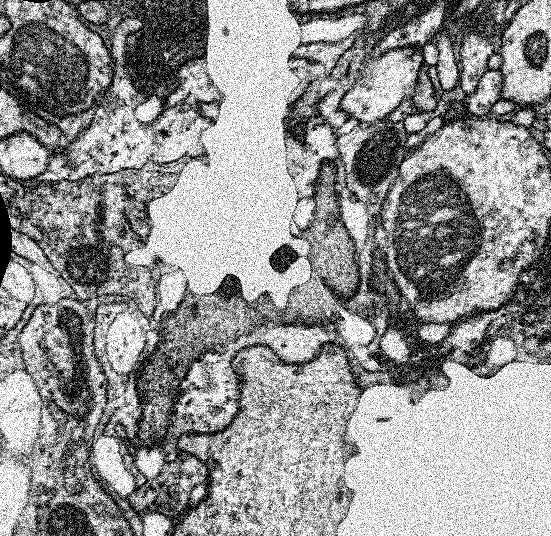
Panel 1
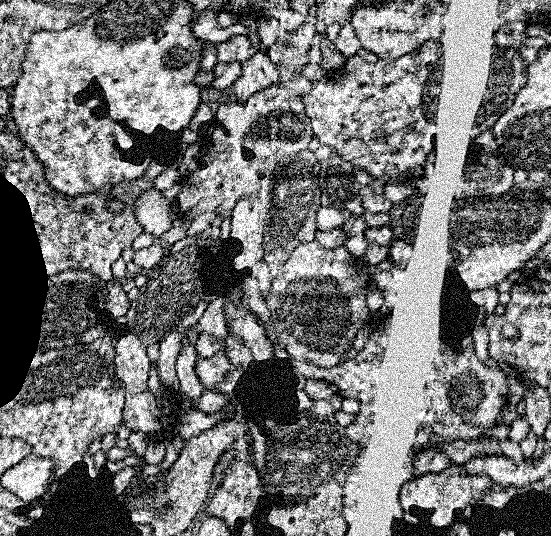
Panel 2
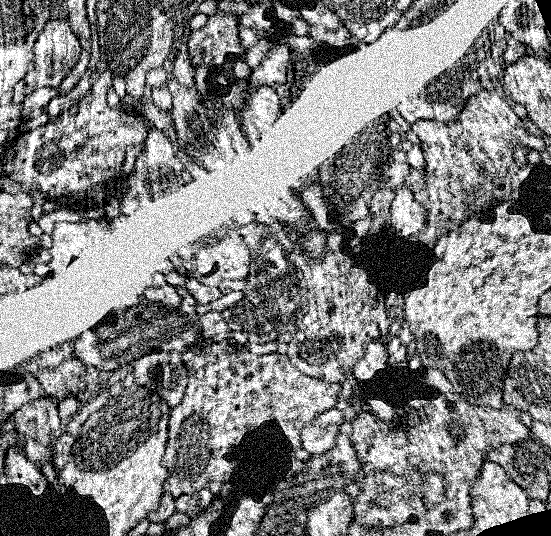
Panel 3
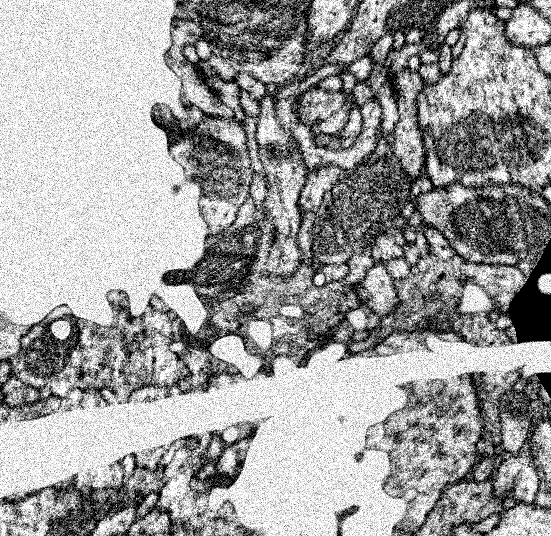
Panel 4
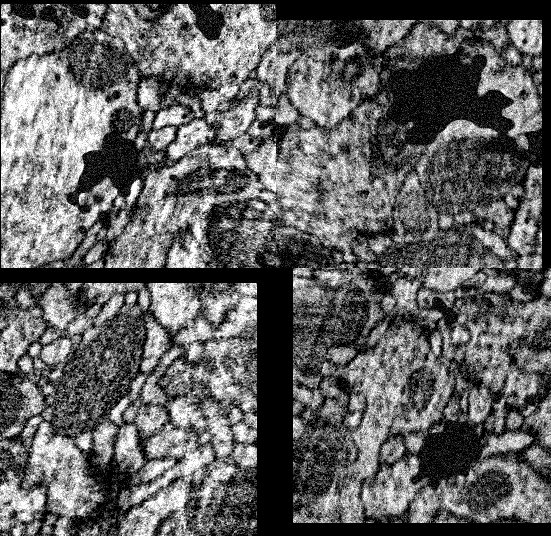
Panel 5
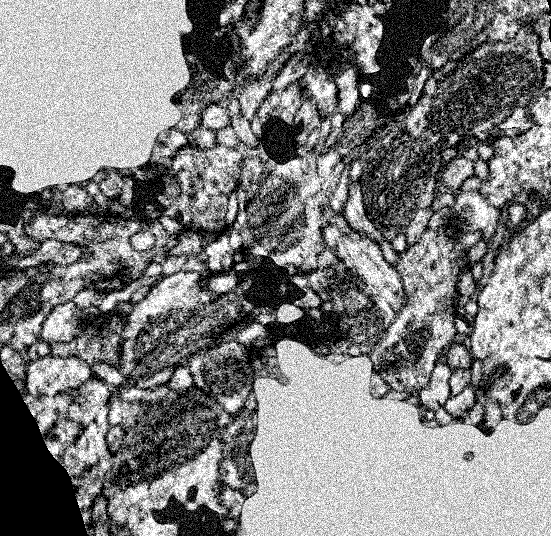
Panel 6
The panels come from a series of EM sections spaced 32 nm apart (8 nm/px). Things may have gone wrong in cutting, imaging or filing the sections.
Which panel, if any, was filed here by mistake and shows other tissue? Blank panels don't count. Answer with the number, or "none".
1

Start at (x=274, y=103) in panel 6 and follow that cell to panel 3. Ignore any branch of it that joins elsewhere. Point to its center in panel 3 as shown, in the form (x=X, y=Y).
(x=214, y=43)

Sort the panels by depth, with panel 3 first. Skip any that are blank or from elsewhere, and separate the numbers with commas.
3, 4, 2, 5, 6

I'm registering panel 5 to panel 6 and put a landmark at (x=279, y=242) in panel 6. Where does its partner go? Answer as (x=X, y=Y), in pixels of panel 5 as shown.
(x=323, y=312)

